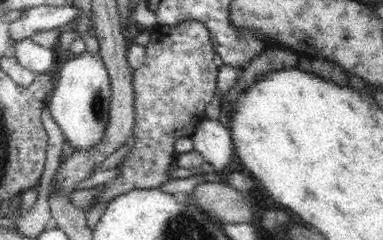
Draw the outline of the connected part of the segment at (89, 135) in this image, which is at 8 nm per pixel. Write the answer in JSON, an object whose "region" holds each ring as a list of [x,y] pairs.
{"region":[[[90,52],[68,60],[60,70],[60,80],[49,100],[50,116],[62,130],[64,144],[74,150],[92,150],[102,142],[110,118],[111,87],[108,68],[102,60],[94,60]]]}

